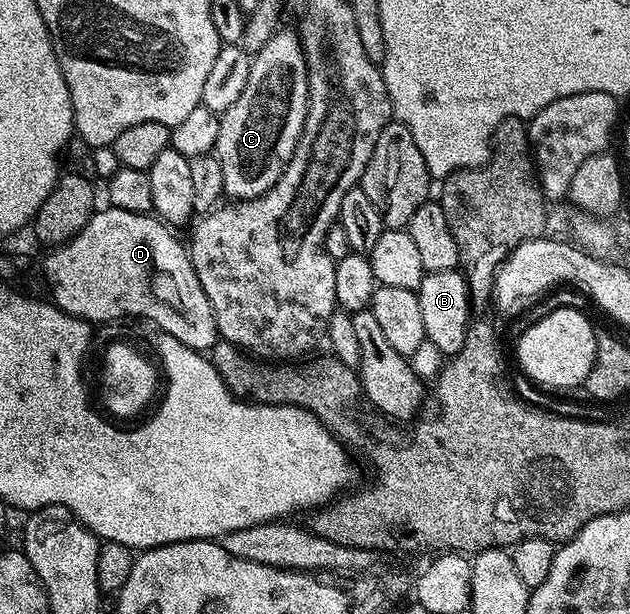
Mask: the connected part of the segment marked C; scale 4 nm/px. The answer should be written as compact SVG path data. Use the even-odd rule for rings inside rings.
M274 32L272 39L262 49L256 50L251 75L247 75L247 87L243 87L243 95L239 95L237 102L220 114L215 156L223 167L225 197L233 201L250 201L261 197L276 183L279 175L283 175L305 126L305 116L309 110L309 76L305 53L301 50L301 38L296 32L281 32Z

